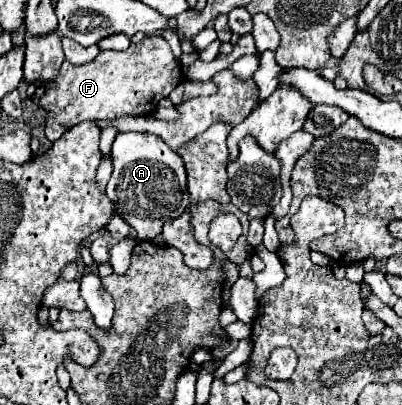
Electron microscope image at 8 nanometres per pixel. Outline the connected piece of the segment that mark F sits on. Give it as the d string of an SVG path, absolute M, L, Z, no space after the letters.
M161 33L147 35L127 51L99 51L99 55L85 65L71 65L65 61L59 77L45 87L45 93L39 99L39 105L49 113L45 135L49 141L57 141L67 129L81 121L151 115L159 101L167 97L181 79L179 61L173 57L171 47Z

